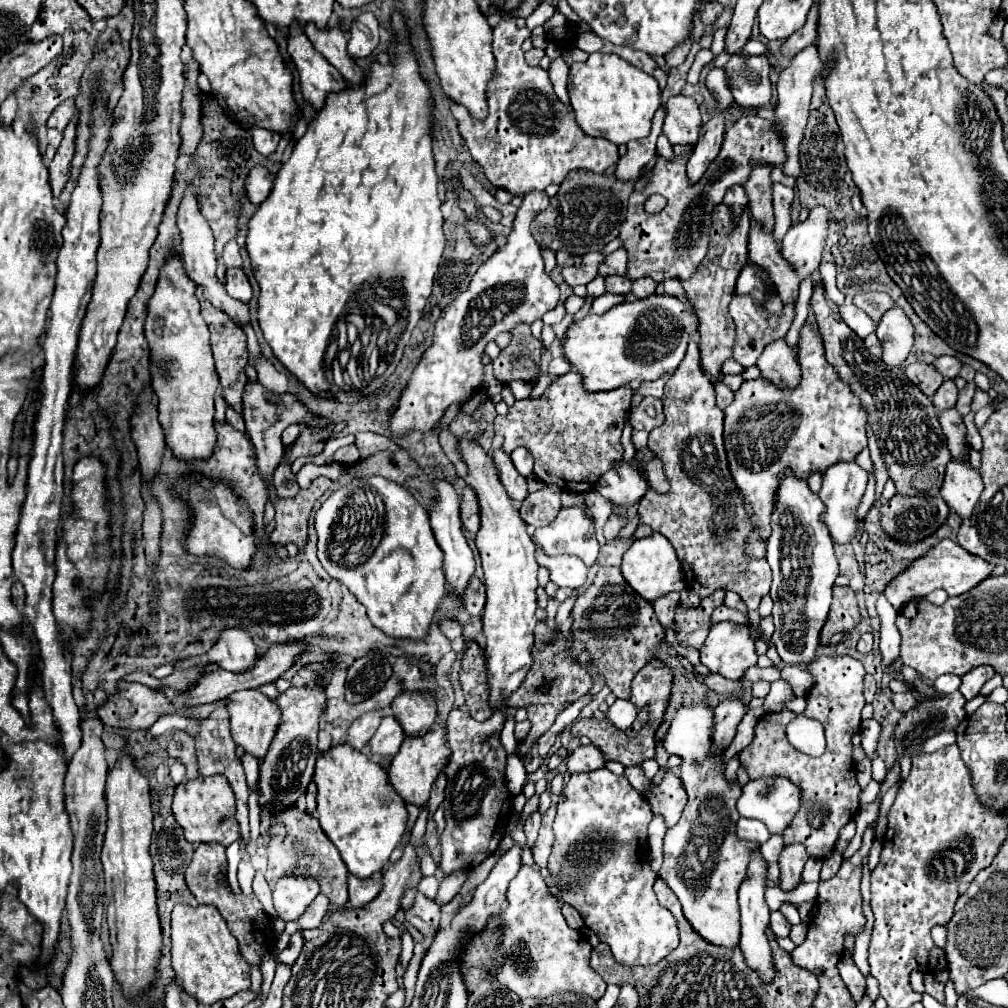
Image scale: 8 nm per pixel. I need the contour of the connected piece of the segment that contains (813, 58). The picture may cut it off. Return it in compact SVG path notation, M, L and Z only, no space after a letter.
M811 42L807 48L803 48L787 68L783 68L779 72L779 80L777 80L777 94L779 94L779 100L777 100L777 108L775 108L775 114L777 114L777 120L775 124L785 132L785 148L787 148L787 160L783 164L783 172L789 174L789 176L799 176L799 142L803 138L803 130L805 130L805 124L807 124L807 116L809 116L809 100L811 100L811 94L813 94L813 80L823 76L823 70L825 70L825 64L819 56L819 50L817 50L817 44Z

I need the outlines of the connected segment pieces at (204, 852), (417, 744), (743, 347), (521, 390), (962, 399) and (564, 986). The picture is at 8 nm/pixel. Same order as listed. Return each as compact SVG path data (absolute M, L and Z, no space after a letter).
M201 844L195 850L193 862L187 868L187 886L191 894L197 898L199 904L215 904L223 918L227 920L233 936L239 940L239 948L247 964L259 966L265 952L271 950L271 944L267 942L267 928L271 926L269 916L265 914L261 902L255 896L245 896L245 894L233 894L233 890L225 884L221 884L221 874L225 872L227 866L227 856L225 856L225 846L221 844Z
M435 722L425 736L407 736L403 740L401 750L393 758L393 764L389 768L389 782L393 784L393 788L397 790L397 794L403 800L407 800L415 806L425 804L429 800L429 790L431 790L435 778L443 770L449 756L451 756L451 748L447 746L447 730L443 724Z
M733 296L731 304L729 304L729 314L735 322L735 344L733 344L733 360L737 360L743 368L755 366L759 354L763 352L763 348L773 342L779 340L787 334L793 318L795 318L795 304L787 304L783 306L781 314L769 314L767 308L757 306L755 300L751 296Z
M515 380L515 382L511 382L509 386L511 386L511 390L513 390L513 394L515 394L515 398L517 398L517 400L525 400L525 398L529 398L529 396L531 396L531 390L535 388L535 382Z
M967 382L967 386L963 388L963 390L959 390L959 398L957 398L957 412L961 414L961 416L965 416L971 408L971 400L973 400L973 396L975 396L975 390L977 390L977 386L975 386L975 382Z
M521 864L517 876L509 882L503 922L503 948L517 946L517 958L507 958L505 964L493 972L495 982L513 990L521 1000L545 1000L559 992L575 992L593 1000L603 996L607 984L589 966L591 944L577 930L567 926L559 902L547 896L543 876L531 866Z

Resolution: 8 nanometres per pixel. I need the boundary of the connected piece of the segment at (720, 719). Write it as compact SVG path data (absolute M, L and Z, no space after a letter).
M727 698L719 702L715 708L715 730L713 730L713 746L711 754L717 754L719 748L727 748L735 738L737 724L747 714L747 706L741 698Z

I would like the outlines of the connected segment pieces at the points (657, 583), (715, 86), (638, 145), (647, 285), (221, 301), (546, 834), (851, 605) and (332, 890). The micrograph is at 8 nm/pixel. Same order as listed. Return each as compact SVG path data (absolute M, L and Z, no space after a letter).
M657 532L653 536L649 536L649 538L641 538L641 540L635 540L631 544L631 548L623 556L621 574L627 580L627 584L639 596L643 596L647 602L655 602L657 598L661 598L661 596L665 596L669 592L681 592L685 588L683 574L681 574L681 564L679 564L677 556L675 556L675 550Z
M713 68L713 70L707 74L705 84L707 84L707 88L709 88L711 92L717 94L717 98L719 98L717 106L719 106L719 110L727 110L727 108L733 104L733 96L731 96L731 92L729 92L729 88L727 88L727 76L725 76L725 72L723 72L721 68Z
M659 106L659 110L655 112L655 118L653 118L651 134L643 140L633 140L631 144L627 144L627 154L623 158L619 158L619 162L617 162L615 176L619 180L637 180L639 178L641 168L655 156L655 142L661 134L663 120L665 120L665 108Z
M639 278L633 282L633 290L631 290L631 296L637 298L637 296L651 296L655 294L655 288L657 288L657 282L651 280L651 278Z
M187 188L185 194L183 194L183 200L181 200L181 206L179 206L179 212L177 212L177 228L181 230L181 254L183 254L183 264L185 264L185 270L187 270L189 278L193 282L197 282L199 286L203 286L207 300L211 304L215 304L215 308L223 310L237 324L249 322L249 308L243 302L233 300L231 296L227 296L225 286L219 284L217 278L215 278L217 262L215 262L215 252L213 252L213 234L211 234L211 228L209 228L207 220L199 212L197 192L193 188Z
M551 804L549 810L543 814L543 824L541 824L541 830L539 830L539 838L533 844L533 848L531 848L533 860L535 860L537 866L545 866L547 864L547 856L551 854L551 844L553 844L551 824L553 824L553 818L555 818L555 810L557 810L557 806Z
M833 586L831 610L829 610L827 622L825 622L825 626L821 628L821 634L819 634L821 646L829 646L831 636L835 632L849 634L851 628L855 628L859 622L861 622L861 616L859 616L857 598L855 598L853 590L845 588L845 586Z
M297 806L283 812L283 816L267 816L267 812L261 814L261 832L267 832L271 836L269 842L269 868L267 868L267 880L277 880L283 872L303 872L303 876L315 876L319 880L321 892L331 900L333 906L341 908L347 904L347 868L341 860L337 848L331 844L331 840L321 830L317 818L313 818L307 812L301 812Z

